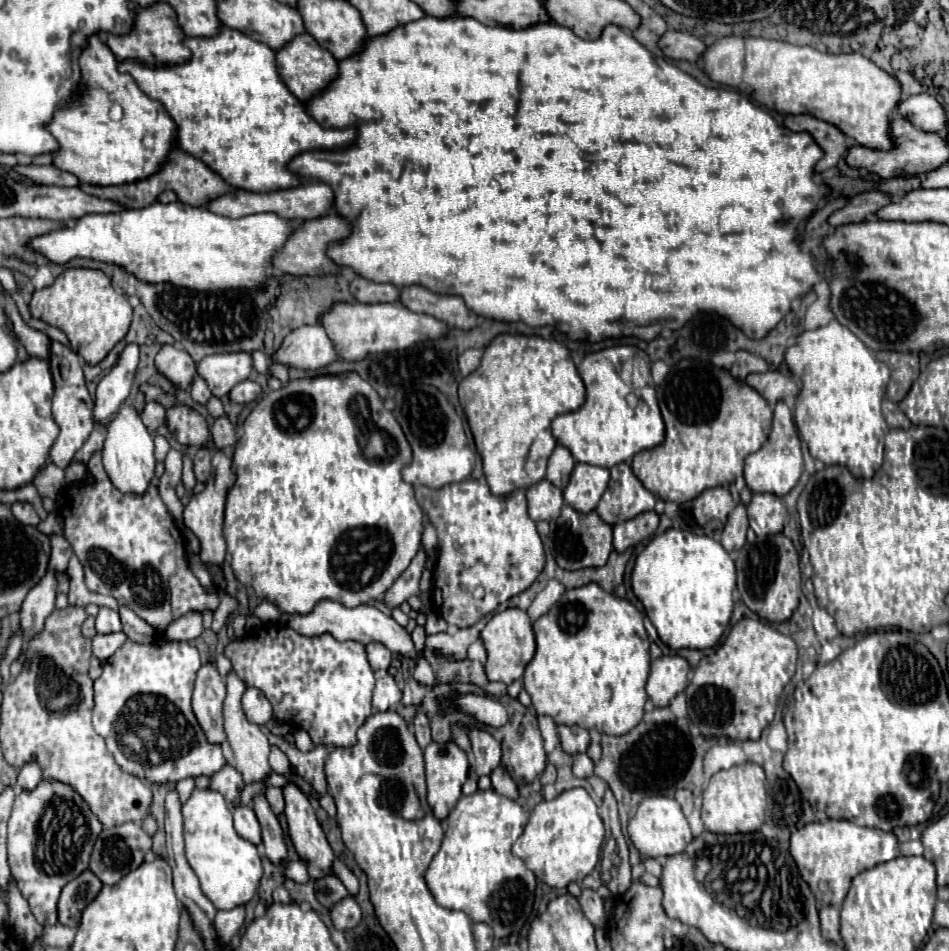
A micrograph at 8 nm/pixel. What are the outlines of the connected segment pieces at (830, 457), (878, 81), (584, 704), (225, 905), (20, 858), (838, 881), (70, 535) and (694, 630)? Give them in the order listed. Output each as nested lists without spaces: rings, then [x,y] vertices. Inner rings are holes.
[[[830,320],[826,326],[802,332],[786,350],[786,364],[790,372],[802,380],[794,418],[802,440],[810,448],[810,454],[822,460],[826,466],[846,466],[856,478],[872,478],[884,460],[884,438],[888,432],[888,424],[880,412],[880,404],[890,380],[888,366],[876,360],[874,354],[862,344],[862,340],[854,332],[844,328],[838,320]]]
[[[726,36],[708,46],[702,60],[710,80],[736,88],[752,98],[760,98],[760,104],[768,110],[776,110],[780,114],[810,114],[818,120],[834,124],[842,134],[872,150],[888,150],[892,146],[888,136],[888,112],[892,112],[900,102],[900,86],[896,80],[892,80],[892,76],[856,52],[822,54],[816,48],[792,46],[780,40]]]
[[[586,584],[566,590],[564,596],[534,622],[536,654],[524,672],[524,688],[532,698],[532,706],[538,714],[548,714],[556,724],[576,724],[580,728],[596,728],[602,734],[620,736],[630,732],[644,714],[646,680],[650,672],[648,634],[644,628],[644,614],[636,610],[628,600],[618,598],[598,584]]]
[[[194,790],[182,806],[184,842],[190,868],[196,872],[202,892],[216,910],[232,910],[252,900],[260,886],[262,862],[256,846],[238,836],[232,824],[232,814],[226,808],[224,796],[212,790]]]
[[[42,780],[36,790],[16,794],[12,814],[8,820],[8,862],[12,864],[12,876],[16,880],[18,890],[28,900],[36,920],[40,924],[56,924],[58,922],[58,896],[60,890],[74,878],[78,878],[84,870],[88,870],[90,852],[94,846],[96,836],[100,834],[102,824],[92,814],[88,804],[78,796],[70,786],[60,782],[46,782]]]
[[[850,820],[810,822],[792,834],[790,854],[800,870],[800,876],[812,888],[816,900],[820,904],[840,906],[856,874],[898,856],[898,840],[892,832],[886,834],[882,830],[862,828]]]
[[[92,454],[88,462],[90,474],[96,478],[94,486],[88,484],[72,484],[62,490],[58,496],[58,514],[62,508],[64,516],[64,538],[72,544],[74,554],[80,558],[86,572],[86,586],[90,592],[106,594],[116,598],[122,606],[132,608],[142,620],[146,620],[156,632],[162,632],[170,622],[188,614],[188,612],[204,612],[216,610],[220,604],[218,588],[204,588],[198,578],[188,568],[184,540],[174,526],[174,518],[166,504],[162,502],[158,488],[150,484],[144,494],[124,494],[120,492],[108,478],[102,466],[102,454]]]
[[[668,528],[664,534],[654,536],[646,544],[646,548],[638,554],[632,570],[632,590],[636,598],[642,602],[650,622],[658,630],[660,640],[672,650],[680,648],[705,650],[718,645],[732,616],[734,586],[736,586],[736,568],[720,542],[708,536],[674,528]]]

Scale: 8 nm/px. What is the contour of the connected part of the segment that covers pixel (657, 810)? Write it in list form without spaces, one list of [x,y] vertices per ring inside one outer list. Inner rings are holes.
[[[650,796],[640,802],[636,818],[628,824],[628,834],[634,846],[640,850],[644,858],[656,858],[656,856],[674,856],[684,852],[688,842],[695,837],[690,832],[688,818],[696,810],[701,811],[702,801],[684,801],[684,814],[680,810],[680,804],[674,798],[668,796]],[[701,802],[701,805],[697,805]]]

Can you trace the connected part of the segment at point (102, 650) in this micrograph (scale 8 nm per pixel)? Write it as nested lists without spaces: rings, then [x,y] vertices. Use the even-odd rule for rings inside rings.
[[[116,632],[116,634],[96,634],[92,638],[92,654],[100,662],[106,662],[126,642],[126,638],[128,636],[124,632]]]

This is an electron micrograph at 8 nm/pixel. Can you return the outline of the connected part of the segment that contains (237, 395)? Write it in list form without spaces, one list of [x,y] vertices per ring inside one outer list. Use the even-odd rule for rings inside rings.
[[[244,380],[244,382],[236,384],[236,386],[230,390],[230,400],[236,402],[236,404],[248,404],[248,402],[256,400],[260,394],[262,394],[262,388],[260,388],[256,382]]]

